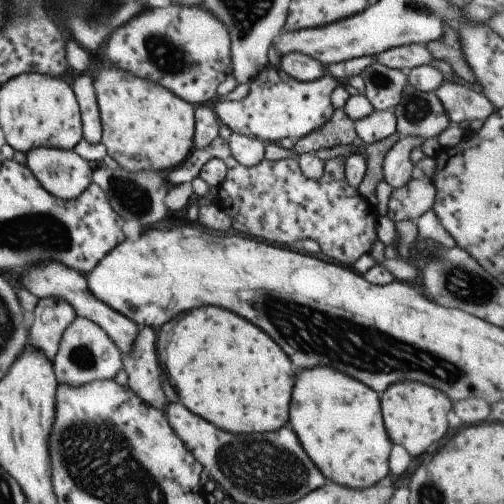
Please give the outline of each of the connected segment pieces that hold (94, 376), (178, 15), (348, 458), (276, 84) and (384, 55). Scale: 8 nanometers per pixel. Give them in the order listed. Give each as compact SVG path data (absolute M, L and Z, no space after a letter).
M74 315L73 320L63 329L59 344L52 360L54 377L59 383L80 385L86 382L103 379L113 379L117 370L122 368L121 351L91 320Z
M167 4L161 8L145 8L133 20L115 28L107 40L107 58L117 68L165 86L193 106L211 102L217 94L215 88L232 74L230 34L226 24L209 16L201 6Z
M327 366L305 368L295 376L287 412L299 444L325 478L359 490L387 476L391 442L383 430L377 394L365 384Z
M279 66L263 67L248 83L249 92L245 98L238 101L220 98L214 111L221 124L230 128L232 133L274 143L280 138L297 140L325 124L334 109L329 102L329 94L339 84L327 70L315 80L298 81Z
M416 44L387 49L372 56L373 62L379 62L387 68L399 69L400 71L408 71L419 65L427 65L433 59L425 45Z

